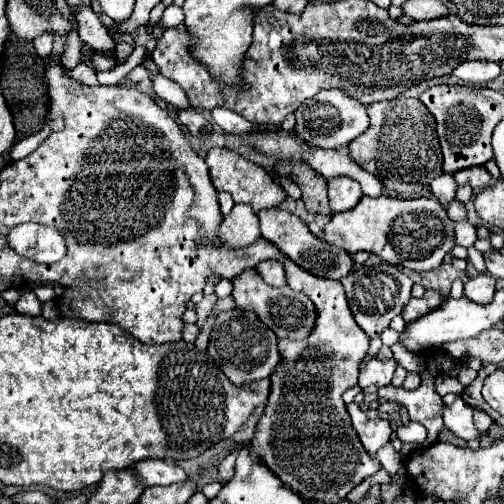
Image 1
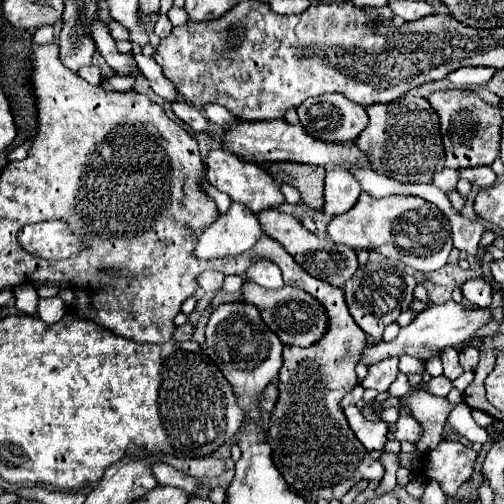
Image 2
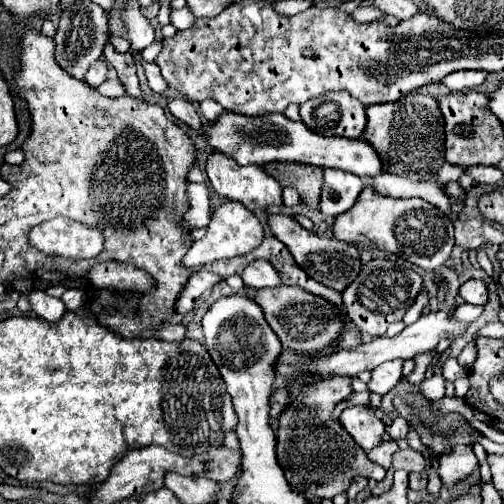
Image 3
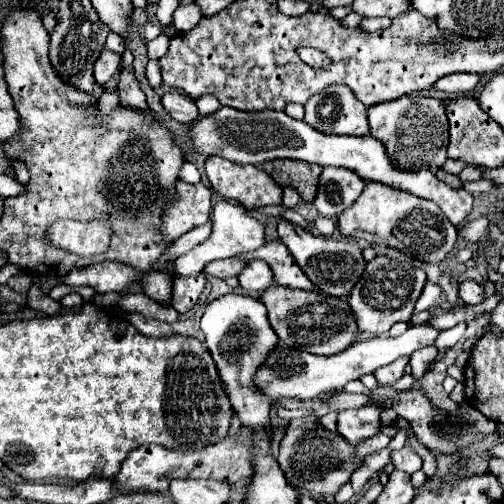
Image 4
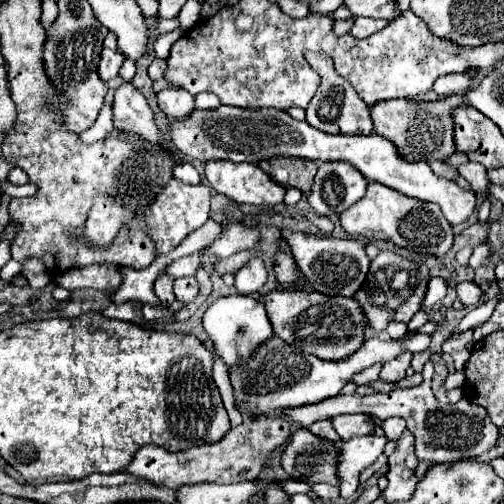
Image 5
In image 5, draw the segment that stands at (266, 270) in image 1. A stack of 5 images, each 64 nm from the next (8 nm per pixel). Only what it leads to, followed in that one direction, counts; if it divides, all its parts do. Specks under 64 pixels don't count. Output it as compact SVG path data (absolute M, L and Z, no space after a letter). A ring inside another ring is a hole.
M250 258L246 266L242 266L238 272L236 272L236 278L234 278L234 288L240 292L240 294L252 294L256 290L260 290L266 282L266 268L262 264L260 258Z

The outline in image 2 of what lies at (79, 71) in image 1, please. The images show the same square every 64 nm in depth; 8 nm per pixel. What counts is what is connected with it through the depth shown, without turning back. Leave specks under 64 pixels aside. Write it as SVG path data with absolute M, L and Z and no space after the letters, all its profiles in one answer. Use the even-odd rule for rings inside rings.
M84 66L84 68L80 68L78 76L80 76L80 78L84 78L86 82L94 84L94 86L102 84L102 70L100 70L98 66Z

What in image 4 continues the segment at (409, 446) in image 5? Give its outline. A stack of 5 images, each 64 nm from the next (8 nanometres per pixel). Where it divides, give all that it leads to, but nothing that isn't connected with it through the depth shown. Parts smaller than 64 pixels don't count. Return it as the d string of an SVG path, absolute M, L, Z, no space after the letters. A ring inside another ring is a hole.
M406 442L406 446L402 450L392 452L392 466L404 472L416 472L422 468L422 458L414 452L414 448Z

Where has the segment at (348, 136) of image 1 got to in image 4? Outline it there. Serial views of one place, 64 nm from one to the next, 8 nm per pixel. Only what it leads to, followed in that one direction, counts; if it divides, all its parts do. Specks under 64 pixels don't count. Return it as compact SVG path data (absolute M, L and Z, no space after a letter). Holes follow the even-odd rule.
M332 84L304 104L304 122L324 134L364 136L370 132L366 106L344 84Z

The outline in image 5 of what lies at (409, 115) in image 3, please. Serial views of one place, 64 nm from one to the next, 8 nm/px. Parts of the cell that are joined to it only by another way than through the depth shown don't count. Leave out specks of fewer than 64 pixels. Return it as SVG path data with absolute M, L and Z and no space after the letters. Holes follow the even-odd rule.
M460 94L448 96L444 100L436 102L414 102L414 100L386 100L378 102L370 114L374 122L374 130L392 140L404 156L410 160L446 160L450 154L454 154L456 144L454 144L454 120L452 112L456 108L464 106L464 98Z

